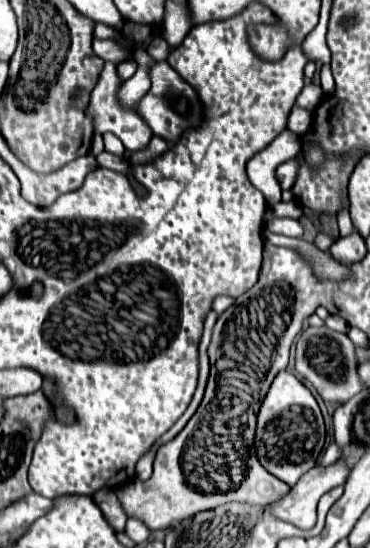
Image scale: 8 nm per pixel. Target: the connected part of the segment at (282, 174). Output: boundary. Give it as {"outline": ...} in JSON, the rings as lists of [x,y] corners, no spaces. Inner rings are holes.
{"outline":[[[293,158],[281,165],[276,169],[276,177],[280,182],[280,188],[282,190],[290,190],[294,184],[299,168],[299,161],[297,158]]]}

